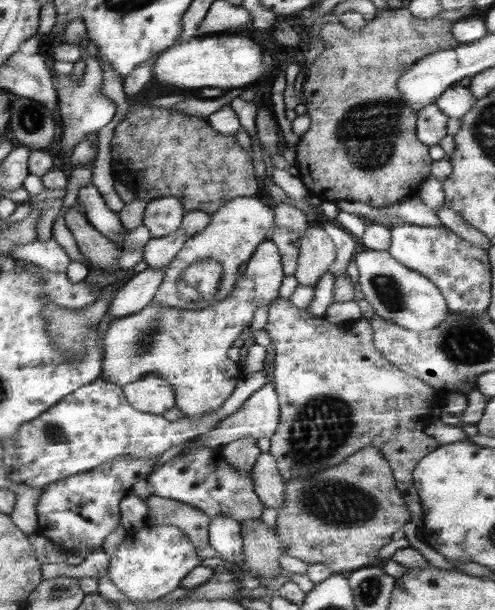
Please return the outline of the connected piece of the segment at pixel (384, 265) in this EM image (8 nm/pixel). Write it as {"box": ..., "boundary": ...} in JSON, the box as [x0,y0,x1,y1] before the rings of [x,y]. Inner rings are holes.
{"box":[353,249,449,333],"boundary":[[[366,249],[356,253],[353,261],[358,271],[358,288],[375,316],[394,322],[408,332],[420,333],[438,326],[449,314],[445,298],[436,285],[425,276],[402,266],[387,251]]]}

